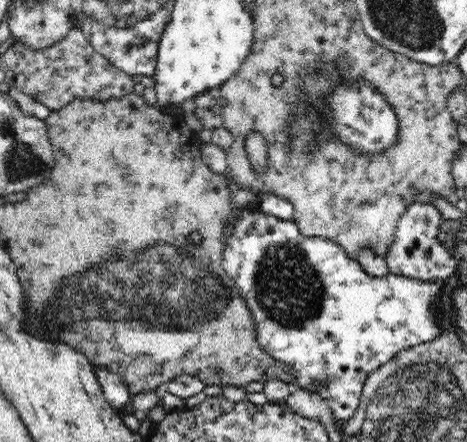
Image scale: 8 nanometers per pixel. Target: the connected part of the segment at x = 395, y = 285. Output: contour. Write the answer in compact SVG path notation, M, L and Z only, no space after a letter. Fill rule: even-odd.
M254 204L244 206L239 212L232 234L226 240L227 244L223 248L223 270L233 280L235 288L239 294L246 300L252 320L256 323L256 342L268 353L274 360L280 360L292 375L295 388L306 389L307 391L316 391L328 403L332 414L341 422L346 422L352 418L356 412L360 398L362 396L363 384L369 378L371 373L387 364L392 358L405 349L412 348L417 344L435 339L440 332L438 328L438 306L440 306L440 296L442 296L442 286L440 284L430 284L430 281L416 280L414 277L397 276L389 273L387 276L374 277L369 276L361 267L357 260L348 257L348 254L332 240L322 237L306 237L302 235L298 226L291 220L282 220L276 216L268 216L267 213L255 208Z

